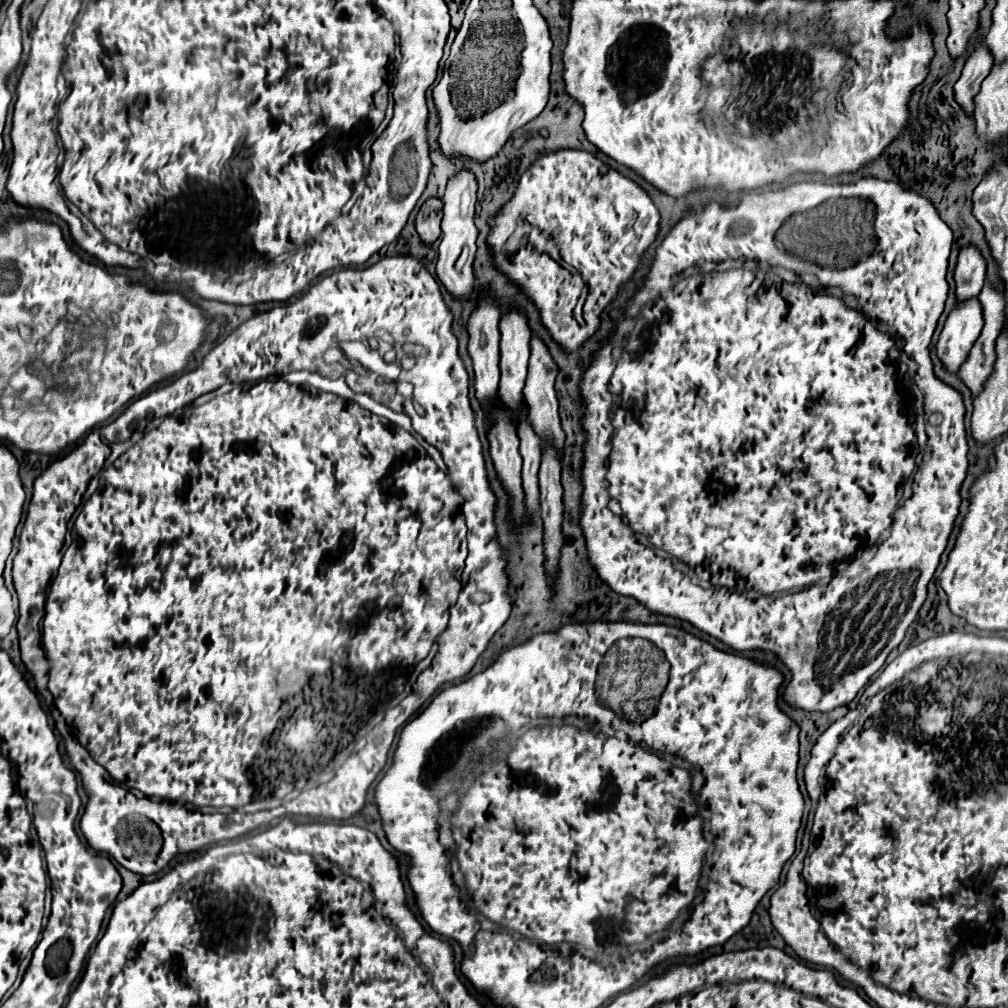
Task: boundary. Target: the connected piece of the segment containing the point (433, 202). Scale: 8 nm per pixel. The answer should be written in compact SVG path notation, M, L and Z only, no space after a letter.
M430 197L424 201L416 215L416 231L424 243L434 243L440 237L440 219L442 219L442 199Z

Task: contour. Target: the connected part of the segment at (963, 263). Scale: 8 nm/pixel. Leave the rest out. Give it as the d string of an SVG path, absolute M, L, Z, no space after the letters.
M970 243L960 249L954 279L956 279L956 297L960 301L976 297L980 293L986 279L986 261L976 245Z

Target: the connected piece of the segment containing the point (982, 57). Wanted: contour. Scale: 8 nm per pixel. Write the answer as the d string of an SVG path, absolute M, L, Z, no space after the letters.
M976 41L972 53L966 59L962 75L954 85L956 101L962 103L962 107L968 113L972 113L972 109L974 109L974 95L976 95L976 91L980 91L980 83L988 75L992 63L994 63L992 51L988 51L984 41Z

